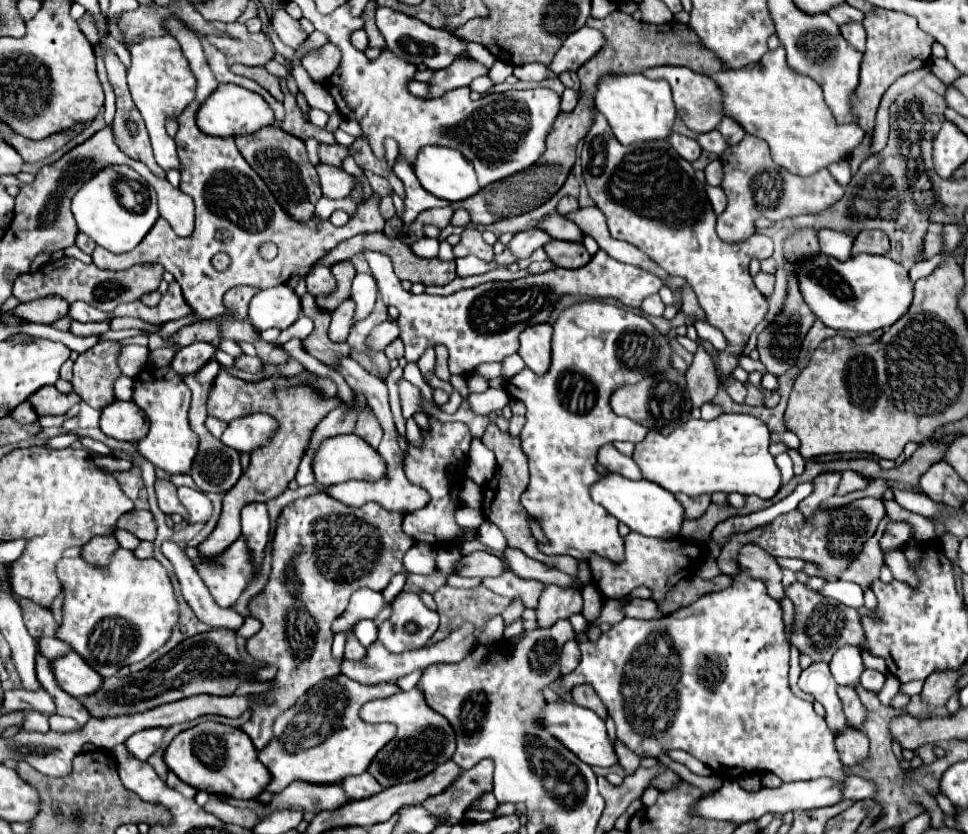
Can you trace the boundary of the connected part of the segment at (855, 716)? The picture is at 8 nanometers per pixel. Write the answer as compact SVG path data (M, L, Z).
M838 686L838 698L842 700L842 706L844 706L844 714L846 714L846 720L848 724L856 726L856 728L862 728L862 720L864 720L864 708L862 708L862 702L860 698L856 696L856 690L854 688L848 688L848 686Z

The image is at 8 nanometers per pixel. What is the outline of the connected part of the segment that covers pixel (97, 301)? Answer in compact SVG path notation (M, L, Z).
M60 258L54 262L44 264L36 274L22 274L14 282L14 296L18 296L22 302L30 302L48 294L58 294L70 304L76 300L82 300L98 310L112 312L116 306L124 302L134 302L140 300L144 294L158 290L162 282L164 266L160 264L142 264L142 266L132 266L122 272L110 272L110 270L100 270L94 264L84 264L76 258Z

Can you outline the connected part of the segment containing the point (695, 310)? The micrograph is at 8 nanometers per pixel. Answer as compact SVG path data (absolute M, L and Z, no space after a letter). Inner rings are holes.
M684 286L682 288L682 312L684 316L692 316L696 320L704 320L706 322L706 316L704 316L704 310L700 308L694 292L690 286Z

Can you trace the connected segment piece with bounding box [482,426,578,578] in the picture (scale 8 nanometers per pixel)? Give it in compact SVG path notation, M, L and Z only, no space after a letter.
M488 426L486 432L484 432L484 436L482 436L482 444L496 454L496 472L482 486L482 492L484 492L484 504L482 504L484 518L488 522L496 524L504 532L504 536L508 540L508 546L520 548L530 558L540 560L540 562L544 562L548 566L554 566L560 572L576 578L578 576L578 562L576 560L572 560L570 556L544 556L544 552L540 552L540 548L538 548L536 538L532 536L530 526L532 526L534 520L532 520L532 516L528 516L528 512L524 512L524 506L520 504L520 496L522 496L522 492L528 486L528 460L526 460L524 452L522 452L520 440L518 438L510 438L508 434L502 434L498 430L498 426Z

